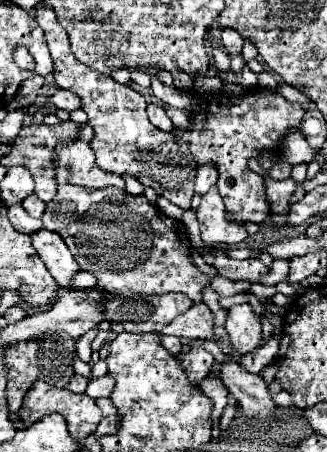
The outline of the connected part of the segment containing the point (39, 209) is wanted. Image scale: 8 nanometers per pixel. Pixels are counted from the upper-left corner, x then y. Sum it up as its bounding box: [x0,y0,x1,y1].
[23,195,45,217]

